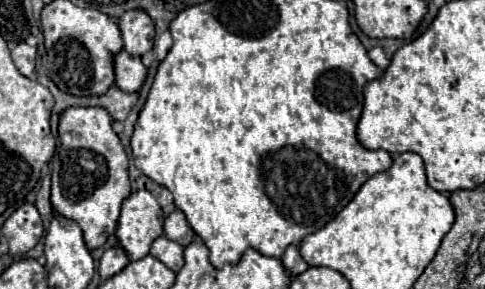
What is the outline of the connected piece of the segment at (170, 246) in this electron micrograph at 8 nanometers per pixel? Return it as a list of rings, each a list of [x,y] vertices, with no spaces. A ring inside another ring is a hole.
[[[164,235],[162,237],[158,237],[154,243],[152,243],[152,247],[150,247],[150,255],[152,257],[156,257],[156,259],[160,259],[166,267],[170,267],[174,273],[182,267],[182,263],[184,263],[184,247],[182,245],[178,245],[178,243],[174,243],[174,241],[170,241],[170,239],[166,239]]]

